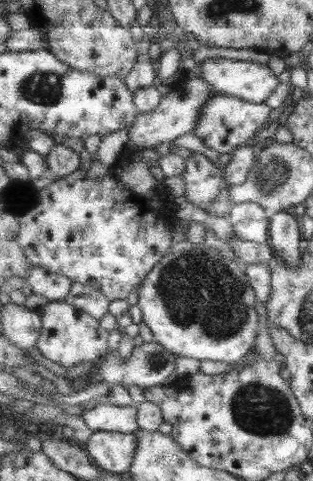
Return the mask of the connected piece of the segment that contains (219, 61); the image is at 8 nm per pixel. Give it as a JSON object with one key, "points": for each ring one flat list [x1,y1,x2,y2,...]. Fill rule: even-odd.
{"points":[[214,57,202,63,200,76,213,85,217,93,242,98,244,101,264,103,280,85,280,77,267,64,252,61,233,60,226,57]]}

